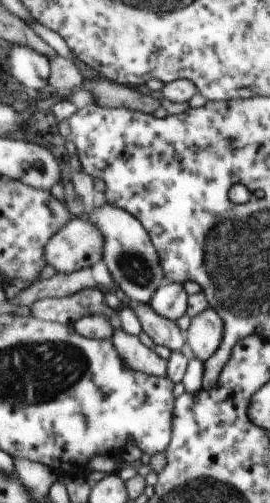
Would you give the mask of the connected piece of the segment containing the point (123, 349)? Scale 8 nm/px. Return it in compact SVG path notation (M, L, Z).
M121 328L113 329L110 343L128 369L154 377L166 376L166 360L156 355L154 350L145 347L137 336L129 335Z

